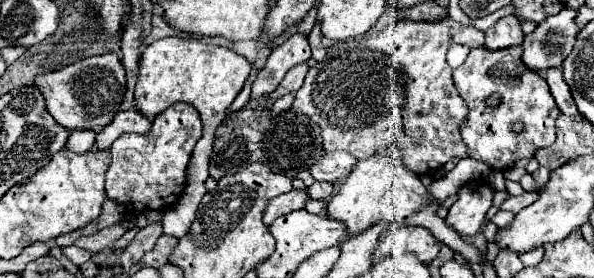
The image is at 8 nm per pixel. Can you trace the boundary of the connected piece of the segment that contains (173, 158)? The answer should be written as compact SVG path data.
M174 103L156 119L152 121L152 129L146 135L122 135L118 141L112 143L112 165L106 173L106 195L108 199L118 201L120 205L126 207L128 213L142 213L144 209L156 209L156 211L166 211L170 209L180 197L186 187L186 167L192 157L192 149L202 137L202 121L198 111L190 107L188 103Z

